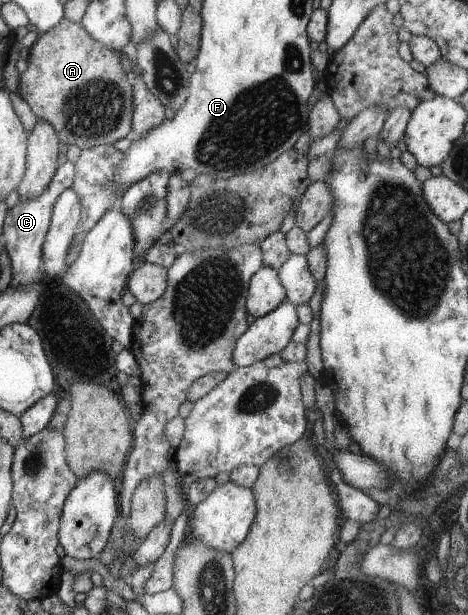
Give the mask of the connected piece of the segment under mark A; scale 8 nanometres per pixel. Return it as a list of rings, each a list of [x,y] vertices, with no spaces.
[[[61,18],[51,30],[38,35],[29,48],[27,67],[19,74],[17,94],[27,102],[39,121],[47,122],[57,134],[57,140],[80,149],[95,145],[113,145],[131,131],[132,85],[127,82],[117,52],[93,40],[80,22]]]

